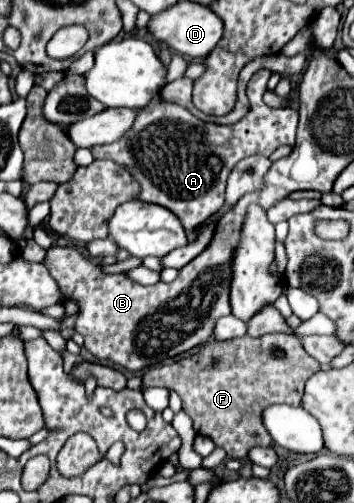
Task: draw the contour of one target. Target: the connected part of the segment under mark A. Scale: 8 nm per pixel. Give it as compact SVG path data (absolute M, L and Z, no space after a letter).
M258 70L250 82L248 82L248 98L252 102L250 112L236 124L230 126L216 126L210 122L202 122L198 120L194 114L190 114L188 110L184 110L178 104L162 104L158 100L158 96L154 96L154 100L150 102L150 106L138 114L132 130L120 138L114 144L106 144L106 146L94 146L92 154L98 160L112 160L120 166L124 166L138 182L140 182L140 200L144 202L154 202L160 204L168 210L172 210L182 226L186 230L196 230L200 224L204 224L210 216L214 216L216 212L220 212L224 208L224 194L226 194L226 180L230 176L230 170L234 170L234 166L248 156L254 154L262 154L262 156L270 156L276 148L288 144L294 146L296 142L296 128L298 128L298 110L294 108L268 108L262 102L262 94L266 92L266 82L270 78L270 70Z

